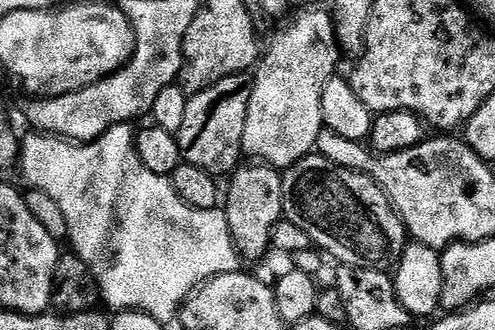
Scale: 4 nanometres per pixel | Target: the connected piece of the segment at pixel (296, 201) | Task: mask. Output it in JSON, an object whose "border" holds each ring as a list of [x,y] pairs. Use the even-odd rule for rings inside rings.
{"border":[[[319,154],[287,169],[284,214],[298,230],[306,230],[319,251],[350,268],[395,269],[410,242],[399,212],[372,177],[340,168]]]}

